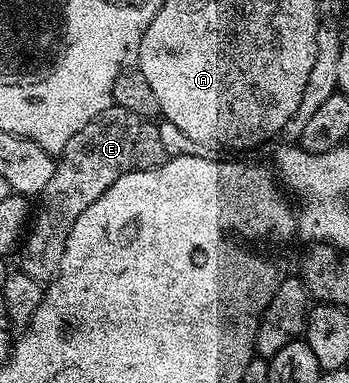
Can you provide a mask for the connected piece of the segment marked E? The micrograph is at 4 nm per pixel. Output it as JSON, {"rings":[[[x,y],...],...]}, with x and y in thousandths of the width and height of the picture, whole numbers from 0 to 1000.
{"rings":[[[321,272],[269,305],[244,334],[212,347],[212,355],[201,358],[201,368],[189,368],[189,379],[166,397],[155,462],[143,462],[132,493],[120,493],[100,522],[97,559],[89,564],[74,621],[52,645],[54,705],[72,708],[86,723],[117,734],[146,734],[158,723],[160,705],[178,692],[189,619],[201,619],[201,598],[212,598],[212,577],[223,577],[226,561],[241,548],[258,546],[258,535],[269,535],[269,525],[281,525],[281,514],[292,514],[292,504],[304,504],[304,493],[315,493],[315,483],[327,483],[327,473],[338,473],[338,462],[350,462],[367,446],[393,444],[381,418],[381,386],[390,379],[387,363],[404,326],[404,303]]]}

